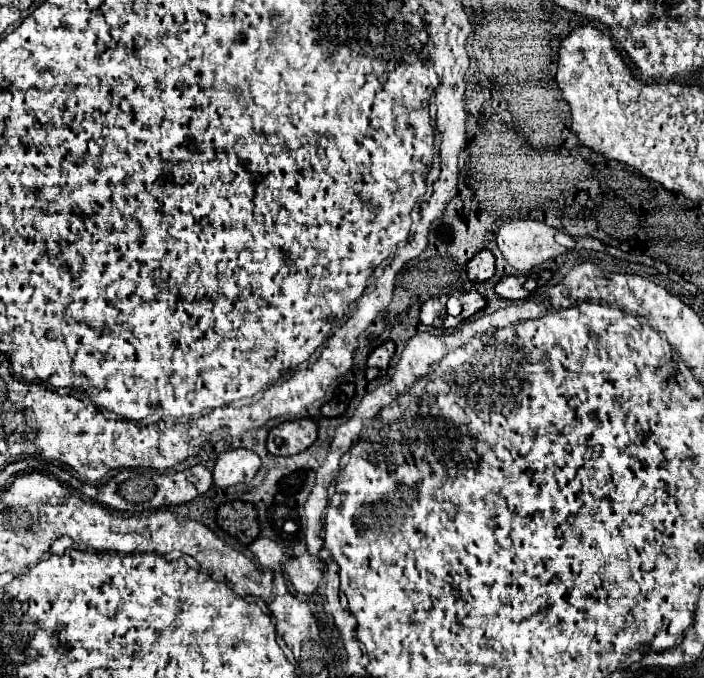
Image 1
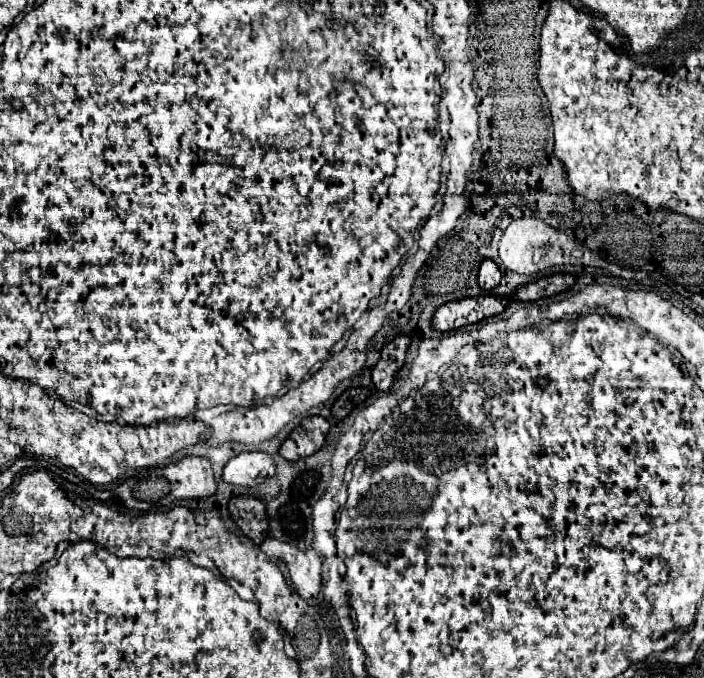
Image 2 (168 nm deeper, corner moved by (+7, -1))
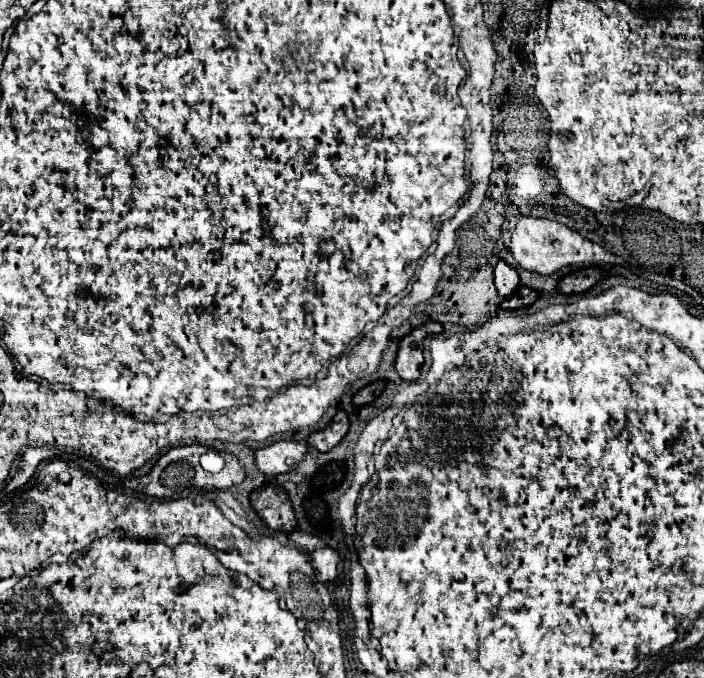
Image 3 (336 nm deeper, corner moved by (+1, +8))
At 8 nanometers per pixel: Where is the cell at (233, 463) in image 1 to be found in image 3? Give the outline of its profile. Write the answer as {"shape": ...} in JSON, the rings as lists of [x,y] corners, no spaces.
{"shape":[[[273,442],[255,452],[255,464],[259,472],[267,476],[275,476],[297,468],[305,452],[307,446],[299,442]]]}

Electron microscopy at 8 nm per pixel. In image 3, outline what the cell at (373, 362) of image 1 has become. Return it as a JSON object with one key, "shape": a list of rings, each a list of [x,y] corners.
{"shape":[[[427,322],[411,330],[405,338],[399,340],[399,350],[395,358],[395,370],[403,380],[417,380],[419,368],[423,364],[423,338],[429,334],[443,332],[443,324]]]}

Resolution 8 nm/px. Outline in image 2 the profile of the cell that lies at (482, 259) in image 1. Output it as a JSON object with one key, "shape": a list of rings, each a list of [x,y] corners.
{"shape":[[[485,259],[481,263],[481,269],[479,269],[479,287],[483,291],[491,291],[499,283],[501,283],[501,271],[499,271],[497,263],[493,263],[491,259]]]}

